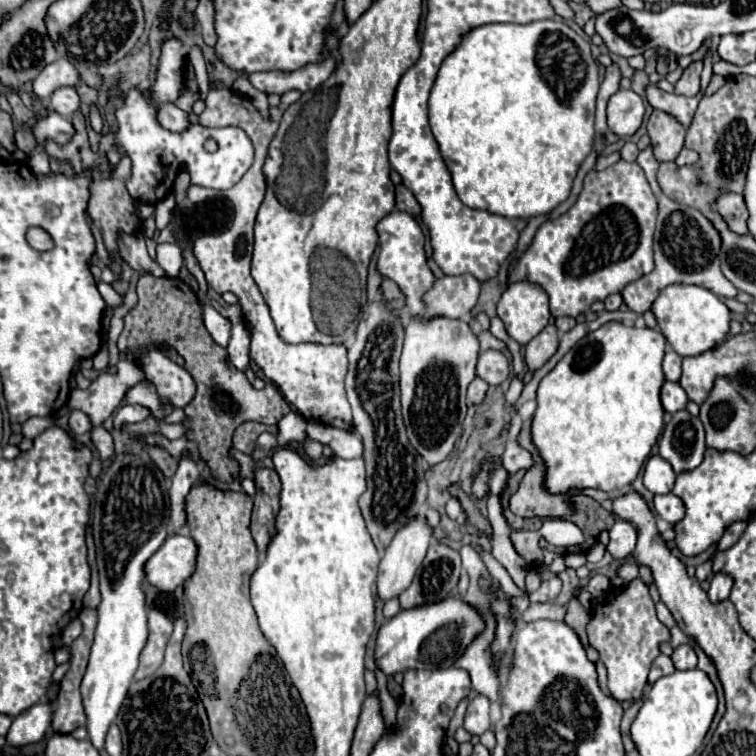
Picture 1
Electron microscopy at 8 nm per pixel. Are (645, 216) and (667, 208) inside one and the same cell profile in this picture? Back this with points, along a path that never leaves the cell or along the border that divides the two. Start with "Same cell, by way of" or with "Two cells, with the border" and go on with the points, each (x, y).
Two cells, with the border (657, 216), (658, 202)

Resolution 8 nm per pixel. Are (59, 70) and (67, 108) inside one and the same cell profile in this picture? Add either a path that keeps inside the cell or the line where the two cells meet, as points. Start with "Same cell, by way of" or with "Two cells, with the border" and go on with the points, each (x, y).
Two cells, with the border (48, 100), (52, 96), (52, 93), (54, 93), (54, 91), (56, 91), (56, 89), (59, 89), (60, 87), (77, 86)

